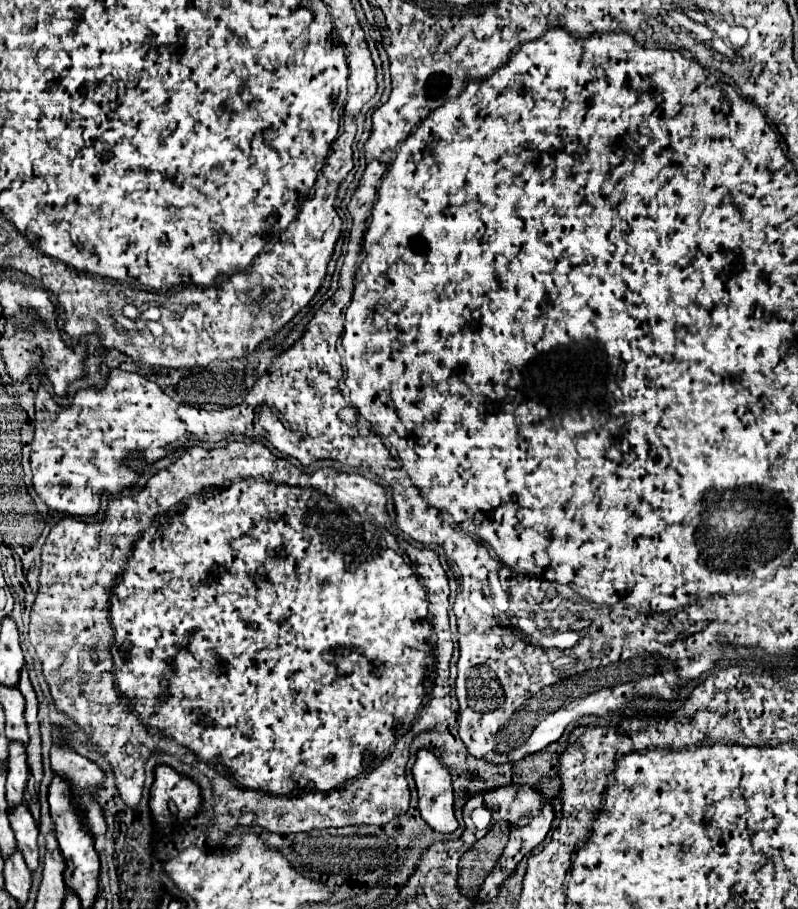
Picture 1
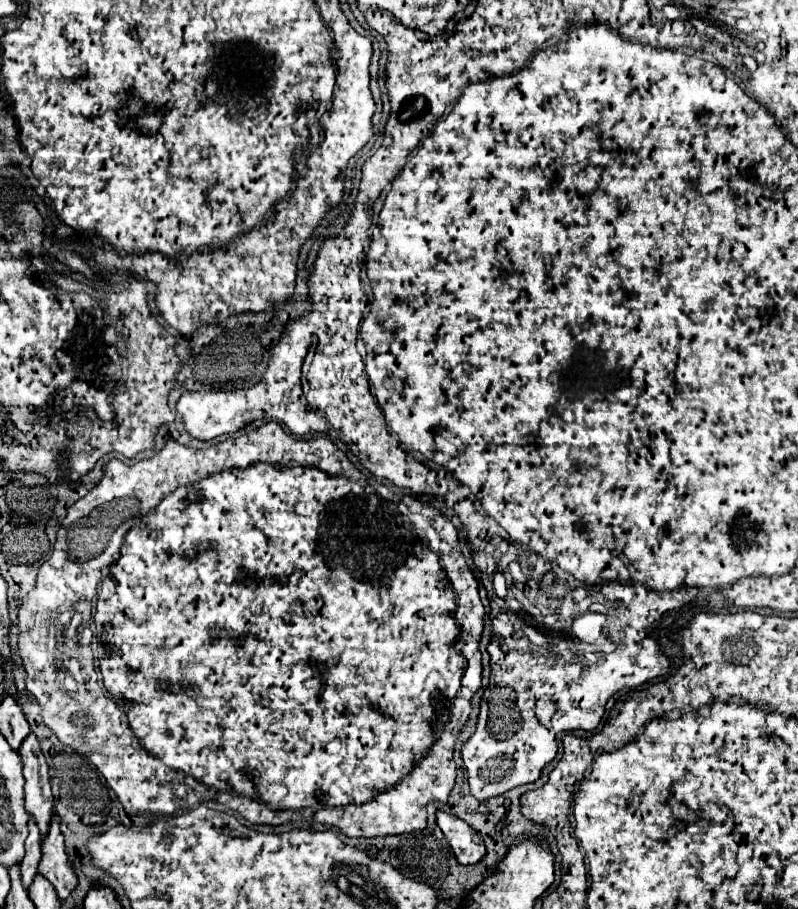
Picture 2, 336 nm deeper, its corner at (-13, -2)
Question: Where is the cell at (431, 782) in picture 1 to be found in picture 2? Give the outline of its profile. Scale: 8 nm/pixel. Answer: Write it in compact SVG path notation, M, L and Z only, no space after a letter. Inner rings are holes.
M438 812L436 822L438 822L440 830L444 832L458 864L464 864L464 866L478 864L484 858L486 848L474 828L470 828L456 816L448 816L446 812Z

